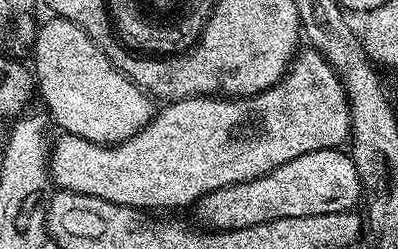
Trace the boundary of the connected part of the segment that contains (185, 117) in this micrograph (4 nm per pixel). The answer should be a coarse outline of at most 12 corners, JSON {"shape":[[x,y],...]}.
{"shape":[[313,48],[250,98],[166,102],[114,146],[63,133],[59,190],[178,212],[351,137]]}

